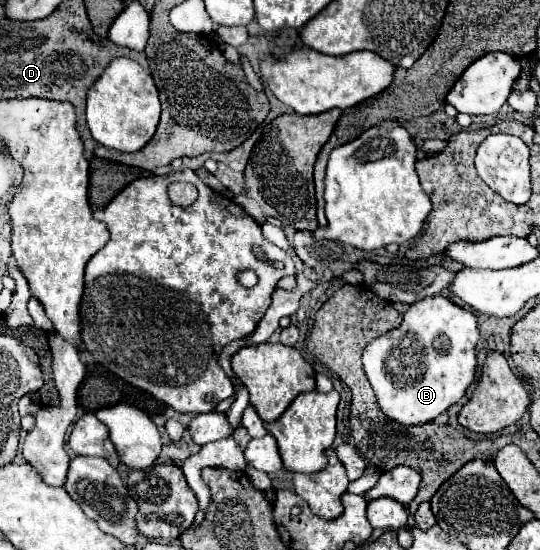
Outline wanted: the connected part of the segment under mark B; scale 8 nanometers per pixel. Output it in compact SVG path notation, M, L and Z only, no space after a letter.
M444 296L410 304L402 324L372 340L362 356L380 410L404 426L432 422L438 414L456 404L474 382L478 338L478 320L472 310Z

